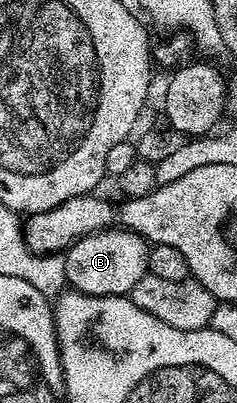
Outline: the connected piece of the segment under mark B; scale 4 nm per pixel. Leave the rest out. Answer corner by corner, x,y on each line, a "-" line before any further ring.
112,227
104,232
94,232
67,248
66,279
75,292
89,296
125,296
148,274
150,248
137,232
122,227

